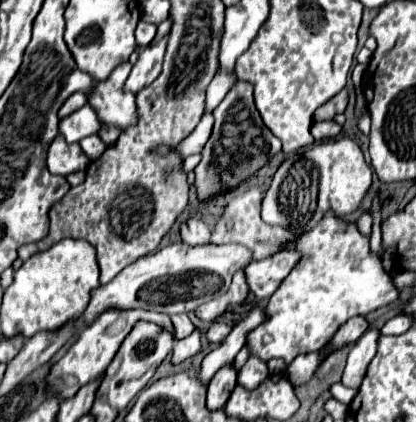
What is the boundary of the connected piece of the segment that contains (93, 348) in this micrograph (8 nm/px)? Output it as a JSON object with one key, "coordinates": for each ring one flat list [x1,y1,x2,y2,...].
{"coordinates":[[106,309,102,315,98,315,78,337,78,341,72,345,72,349,52,367,50,375,48,375,48,387,50,393,56,395,58,399,70,399,76,395,76,391,86,385,88,381,100,377,106,367,110,365,110,361,114,359,118,347,122,345,124,337,130,333,130,329,138,323,138,321,154,321,160,327,166,327,172,331,172,323,168,315,160,315,154,311,138,311,138,309]]}

